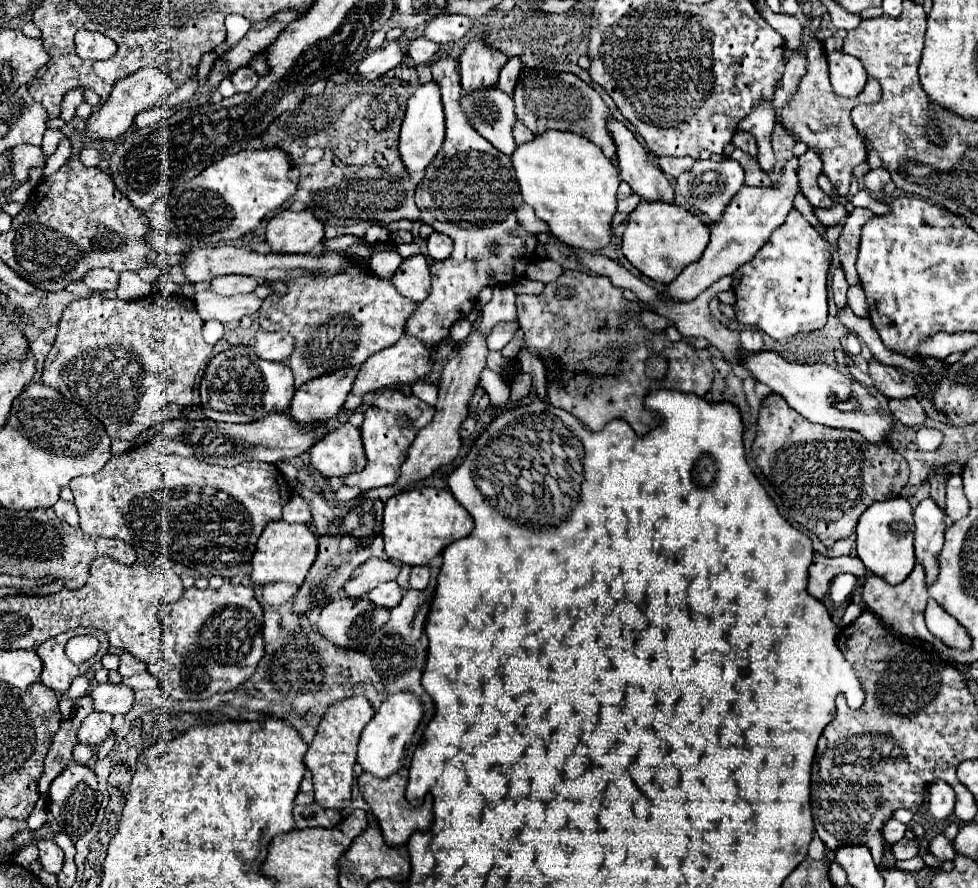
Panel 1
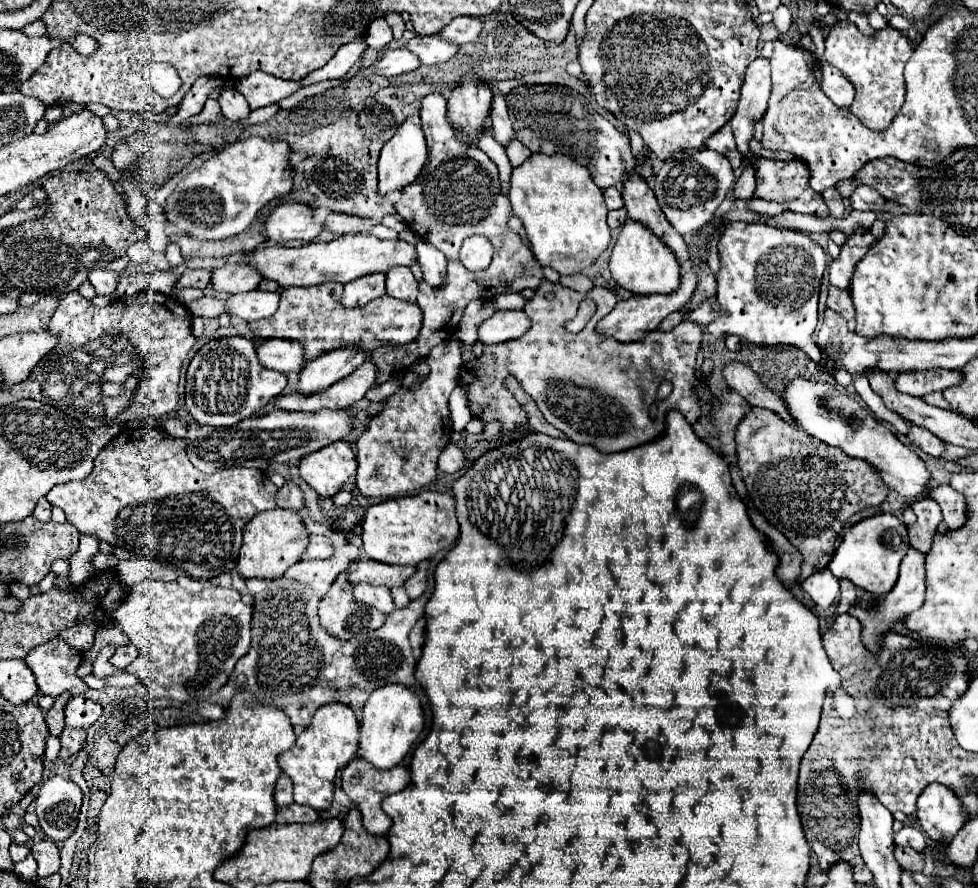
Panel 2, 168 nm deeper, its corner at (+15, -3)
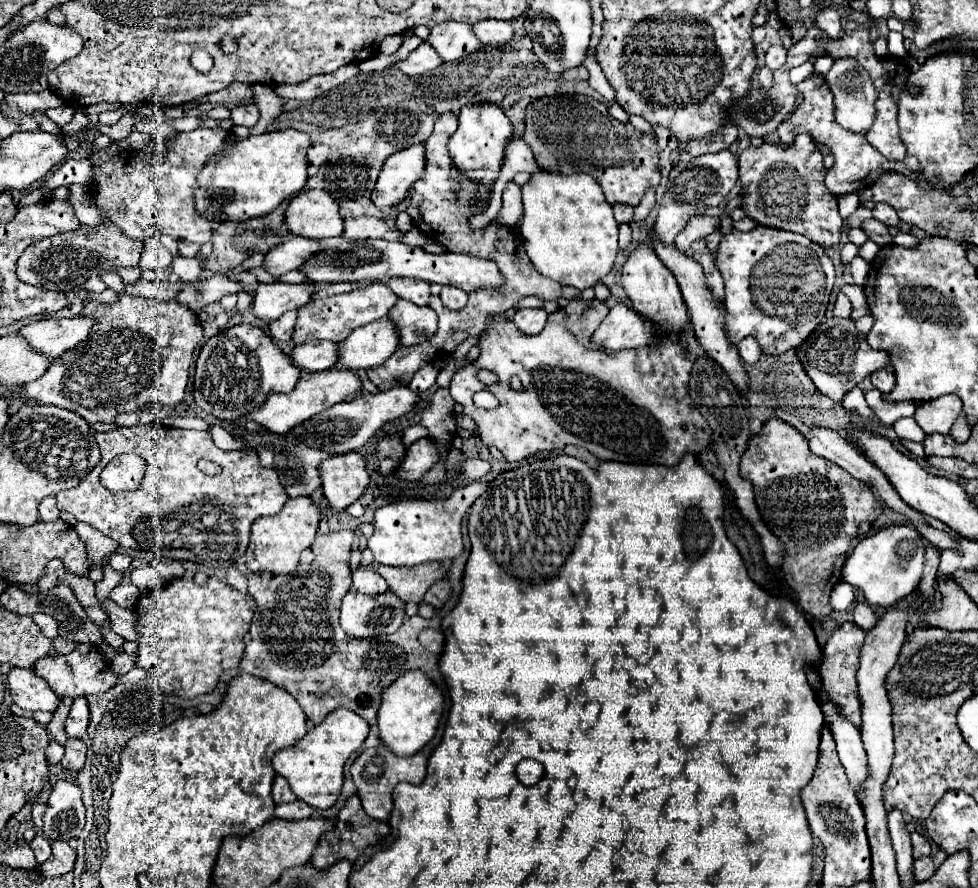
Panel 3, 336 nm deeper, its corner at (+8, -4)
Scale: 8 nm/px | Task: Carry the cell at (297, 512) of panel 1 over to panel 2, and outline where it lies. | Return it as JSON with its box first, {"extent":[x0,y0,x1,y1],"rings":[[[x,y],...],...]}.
{"extent":[277,481,303,511],"rings":[[[287,481],[285,487],[279,489],[279,493],[277,493],[277,507],[291,509],[291,511],[301,511],[303,509],[303,493],[293,481]]]}

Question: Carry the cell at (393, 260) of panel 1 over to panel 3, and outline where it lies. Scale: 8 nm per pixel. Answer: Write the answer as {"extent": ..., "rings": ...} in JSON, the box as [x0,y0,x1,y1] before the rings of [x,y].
{"extent":[292,284,398,346],"rings":[[[372,284],[368,288],[354,288],[352,292],[346,292],[346,294],[316,298],[298,310],[292,342],[298,346],[310,340],[332,340],[332,342],[346,340],[354,328],[360,328],[364,324],[384,318],[388,310],[396,304],[396,300],[398,300],[396,294],[386,284]]]}

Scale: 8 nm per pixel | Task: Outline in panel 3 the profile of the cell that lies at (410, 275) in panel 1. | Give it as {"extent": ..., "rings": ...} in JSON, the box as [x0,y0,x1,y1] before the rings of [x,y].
{"extent":[388,280,430,306],"rings":[[[388,280],[388,286],[398,298],[414,302],[418,306],[426,306],[430,298],[430,284],[424,280]]]}

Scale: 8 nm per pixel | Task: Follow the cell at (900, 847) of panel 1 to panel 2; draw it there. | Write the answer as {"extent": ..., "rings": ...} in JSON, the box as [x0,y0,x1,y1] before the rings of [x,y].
{"extent":[895,847,923,871],"rings":[[[895,847],[895,859],[901,869],[907,869],[907,871],[923,869],[923,855],[911,847]]]}

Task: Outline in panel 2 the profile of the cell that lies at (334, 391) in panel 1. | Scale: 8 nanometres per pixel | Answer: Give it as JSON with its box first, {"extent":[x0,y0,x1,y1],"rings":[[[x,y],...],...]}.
{"extent":[297,349,367,395],"rings":[[[339,349],[329,351],[321,355],[319,359],[313,359],[313,363],[307,363],[303,371],[299,373],[297,393],[301,395],[313,395],[319,391],[325,391],[333,383],[347,377],[353,369],[357,369],[367,359],[367,353],[359,349]]]}

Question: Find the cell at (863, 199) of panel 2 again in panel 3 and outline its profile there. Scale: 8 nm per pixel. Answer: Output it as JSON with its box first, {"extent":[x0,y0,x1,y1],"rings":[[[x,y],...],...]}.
{"extent":[872,202,900,226],"rings":[[[882,202],[876,204],[876,208],[872,210],[872,214],[874,214],[876,220],[880,220],[886,226],[900,226],[900,218],[898,218],[896,210],[890,208],[888,204],[882,204]]]}

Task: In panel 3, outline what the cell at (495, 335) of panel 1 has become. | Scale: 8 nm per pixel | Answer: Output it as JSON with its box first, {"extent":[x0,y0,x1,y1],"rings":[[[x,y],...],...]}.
{"extent":[514,308,548,334],"rings":[[[522,308],[514,314],[514,324],[524,332],[524,334],[538,334],[544,324],[546,324],[548,312],[546,310],[530,310],[530,308]]]}

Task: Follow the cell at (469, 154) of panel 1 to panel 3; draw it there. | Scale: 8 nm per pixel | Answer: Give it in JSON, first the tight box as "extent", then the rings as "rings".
{"extent":[366,112,582,390],"rings":[[[446,112],[436,120],[434,132],[426,142],[426,168],[422,172],[422,178],[412,186],[408,214],[412,216],[418,230],[422,230],[426,234],[426,238],[440,242],[448,252],[462,252],[462,254],[484,256],[484,258],[494,260],[504,276],[504,284],[500,288],[470,292],[468,306],[458,312],[444,308],[440,296],[430,296],[428,306],[438,314],[438,332],[430,340],[426,340],[418,346],[400,346],[384,364],[380,364],[376,368],[368,368],[366,370],[368,378],[378,386],[378,390],[390,390],[394,386],[408,386],[414,372],[418,372],[420,368],[424,368],[426,364],[430,364],[434,360],[444,358],[446,354],[452,354],[456,350],[456,346],[462,344],[466,338],[480,336],[482,330],[488,326],[488,316],[502,314],[502,312],[514,308],[520,302],[520,298],[524,298],[524,296],[538,296],[540,300],[558,300],[558,298],[572,300],[572,298],[582,296],[582,292],[572,286],[562,286],[554,280],[540,276],[536,272],[534,264],[530,262],[530,258],[526,256],[524,244],[518,240],[514,228],[506,228],[506,226],[498,226],[498,224],[490,224],[484,230],[470,228],[468,218],[472,216],[472,212],[468,212],[470,210],[468,200],[472,202],[472,198],[474,198],[474,202],[482,202],[482,198],[488,198],[488,194],[484,194],[482,188],[476,188],[468,180],[460,178],[460,172],[450,162],[446,146],[457,127],[458,117],[452,112]]]}

